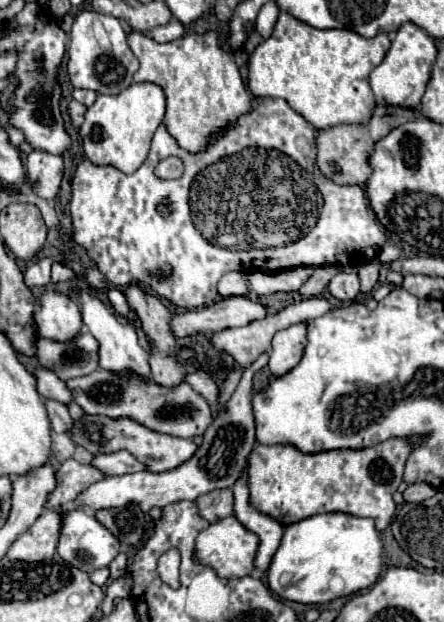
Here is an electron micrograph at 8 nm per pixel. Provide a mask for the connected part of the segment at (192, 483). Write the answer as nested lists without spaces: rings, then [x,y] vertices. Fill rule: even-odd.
[[[267,353],[261,354],[252,365],[245,369],[243,378],[225,404],[225,412],[211,422],[211,426],[205,430],[203,444],[197,448],[195,456],[181,464],[175,470],[153,474],[153,472],[135,472],[135,474],[123,474],[123,476],[107,476],[101,482],[91,484],[87,490],[83,490],[77,498],[75,504],[85,508],[87,512],[95,514],[97,510],[103,508],[115,508],[115,506],[127,506],[127,504],[137,504],[143,512],[147,512],[153,506],[167,506],[171,502],[179,500],[195,500],[197,496],[211,492],[215,488],[229,488],[235,484],[235,480],[241,476],[245,458],[251,454],[253,444],[255,444],[255,422],[253,422],[253,412],[251,412],[251,396],[255,392],[253,388],[253,376],[257,371],[265,367],[269,362]]]

